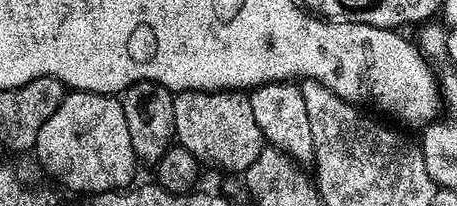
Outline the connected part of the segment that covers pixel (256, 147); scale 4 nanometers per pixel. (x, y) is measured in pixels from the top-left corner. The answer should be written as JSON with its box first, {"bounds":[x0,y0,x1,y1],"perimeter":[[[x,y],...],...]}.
{"bounds":[173,89,263,174],"perimeter":[[[189,89],[173,98],[176,144],[191,151],[202,166],[214,165],[225,173],[244,174],[255,159],[259,159],[263,138],[255,115],[251,115],[251,103],[241,91],[207,93],[203,89]]]}

